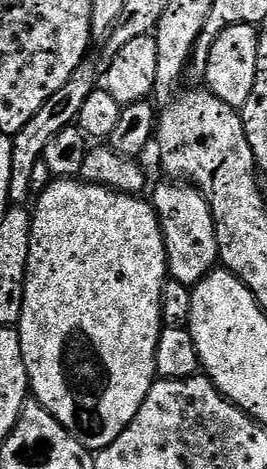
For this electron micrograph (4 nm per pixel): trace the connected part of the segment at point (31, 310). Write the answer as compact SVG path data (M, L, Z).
M81 178L54 179L48 189L37 196L32 207L30 221L30 256L26 270L26 288L24 289L24 309L22 319L16 328L24 361L30 378L30 390L33 398L41 407L48 409L80 445L84 445L91 453L97 453L112 445L120 433L136 417L144 397L148 397L150 387L156 381L156 345L160 341L162 322L162 294L168 278L166 270L166 246L162 236L162 226L158 214L145 198L137 195L125 195L119 191L110 191L95 183L84 183Z

